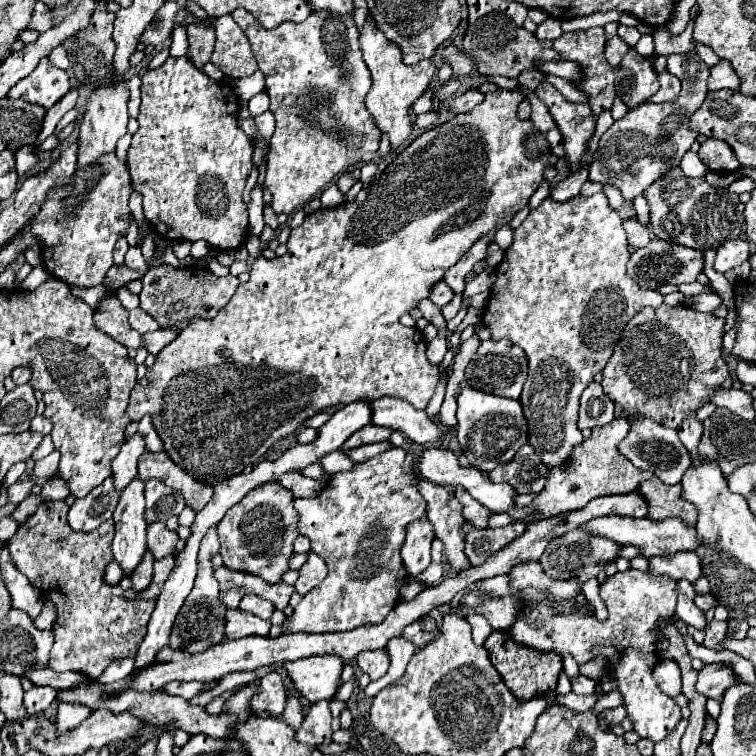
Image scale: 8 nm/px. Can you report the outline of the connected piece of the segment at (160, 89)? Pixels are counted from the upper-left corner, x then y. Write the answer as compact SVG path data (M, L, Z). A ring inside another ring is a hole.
M168 57L164 65L160 65L154 71L146 71L142 75L142 87L140 89L142 89L142 105L140 105L140 115L138 115L140 127L132 135L132 145L128 149L128 165L130 165L130 175L132 175L132 187L144 197L144 217L154 227L154 231L160 231L160 235L168 241L180 241L180 239L198 241L198 239L204 239L216 251L234 251L234 249L242 247L246 237L248 237L248 213L246 213L246 205L242 201L242 191L246 187L248 173L254 165L252 163L254 145L252 145L252 139L242 129L236 127L238 99L236 99L232 87L210 79L200 69L192 67L192 63L186 57Z

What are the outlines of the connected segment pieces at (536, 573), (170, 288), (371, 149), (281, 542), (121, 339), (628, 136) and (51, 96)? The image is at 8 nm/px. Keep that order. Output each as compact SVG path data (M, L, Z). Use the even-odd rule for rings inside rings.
M528 561L528 563L520 563L514 565L508 571L508 579L510 579L510 589L516 589L514 599L518 599L520 603L524 603L524 609L520 611L520 617L516 617L516 621L504 629L504 633L520 643L526 645L530 649L542 651L542 653L556 653L556 655L566 655L570 653L578 665L584 665L596 657L604 657L608 663L608 673L618 681L618 691L624 697L624 707L628 713L628 719L634 725L634 731L640 737L646 737L654 743L662 741L672 729L674 725L682 719L680 717L680 707L676 705L676 701L668 695L664 695L656 681L654 681L654 665L658 661L658 639L660 639L660 623L668 621L674 611L676 611L676 585L674 579L670 577L652 577L648 573L636 571L636 569L628 569L628 571L618 571L610 577L606 577L604 583L600 583L600 597L606 603L608 609L608 619L606 621L598 621L594 613L588 613L588 609L584 607L574 607L572 613L564 613L562 611L562 601L568 601L576 595L582 593L582 583L578 577L570 577L570 579L552 579L548 577L548 573L544 573L540 561Z
M164 263L158 267L150 267L144 275L140 291L140 309L152 315L160 327L180 331L196 317L212 319L232 299L236 289L238 279L232 275L216 277L208 269L178 269Z
M236 9L232 17L246 33L252 53L258 61L258 69L266 75L270 111L276 117L276 131L270 141L264 187L272 193L272 209L276 213L292 215L300 205L306 205L308 199L326 189L340 173L348 171L350 165L364 165L376 157L380 131L364 105L364 97L372 87L372 77L360 53L358 29L352 17L328 11L314 11L302 23L286 21L276 29L262 29L262 25L246 9Z
M264 483L248 491L240 503L228 509L228 513L216 525L224 565L228 569L254 573L266 583L278 583L280 575L288 571L288 557L292 555L292 543L298 535L292 501L294 497L288 489L280 487L278 483Z
M108 293L94 313L94 323L98 329L114 337L124 347L142 347L142 335L134 331L128 323L128 311L122 307L114 293Z
M678 53L668 55L668 71L682 77L682 93L678 101L672 105L644 103L636 109L630 109L600 137L598 151L594 153L594 159L588 167L588 179L616 185L622 191L624 205L632 205L634 199L640 197L648 185L652 185L652 181L660 179L664 173L668 173L668 169L678 167L682 155L696 141L696 133L688 129L688 121L708 93L708 67L696 53Z
M44 57L28 77L20 79L18 85L8 91L8 99L24 99L28 103L36 103L44 109L50 109L58 99L68 93L68 89L68 73L50 65L48 57Z

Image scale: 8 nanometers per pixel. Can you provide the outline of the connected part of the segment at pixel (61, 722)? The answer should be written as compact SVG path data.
M68 703L68 705L58 705L56 713L56 733L66 733L78 727L86 717L90 715L90 709L82 709L82 705Z

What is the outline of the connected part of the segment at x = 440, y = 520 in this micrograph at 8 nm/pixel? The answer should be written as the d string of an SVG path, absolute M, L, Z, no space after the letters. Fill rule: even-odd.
M420 481L420 493L428 503L428 521L432 523L436 539L444 543L450 569L462 573L470 569L470 561L464 555L462 539L462 505L454 493L432 481Z

